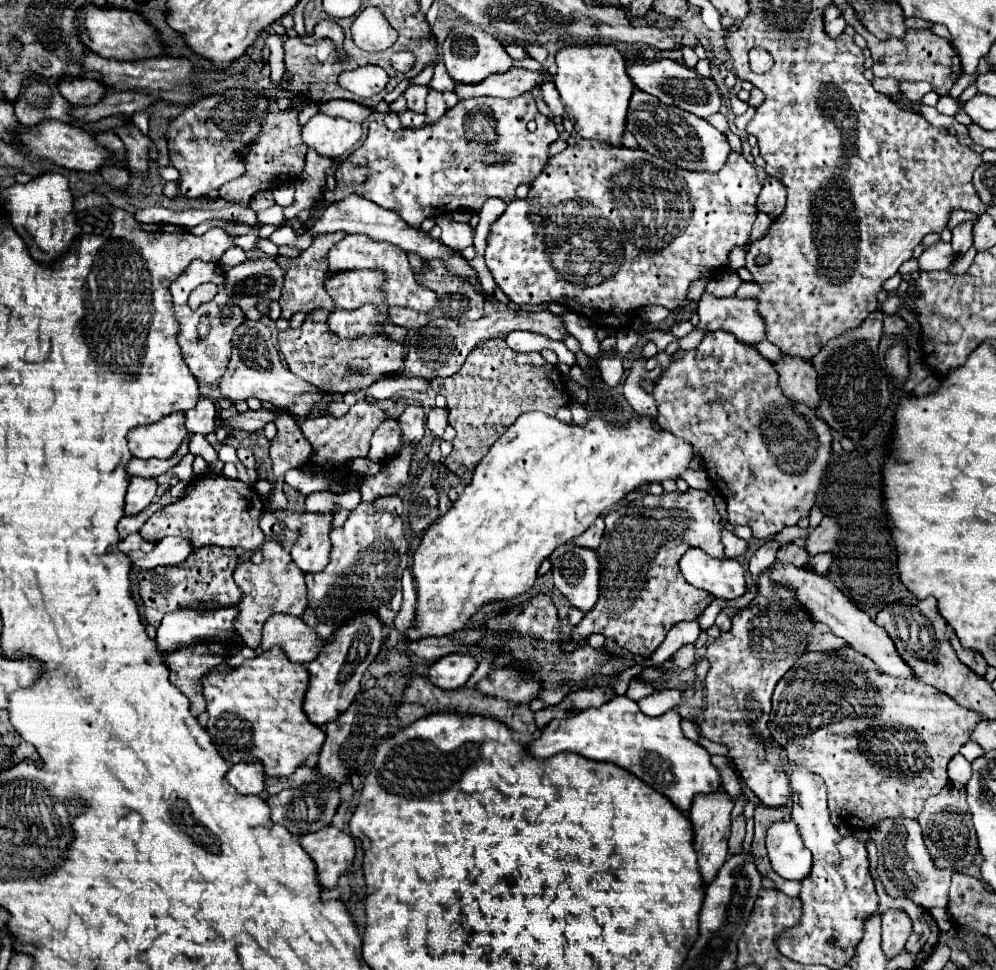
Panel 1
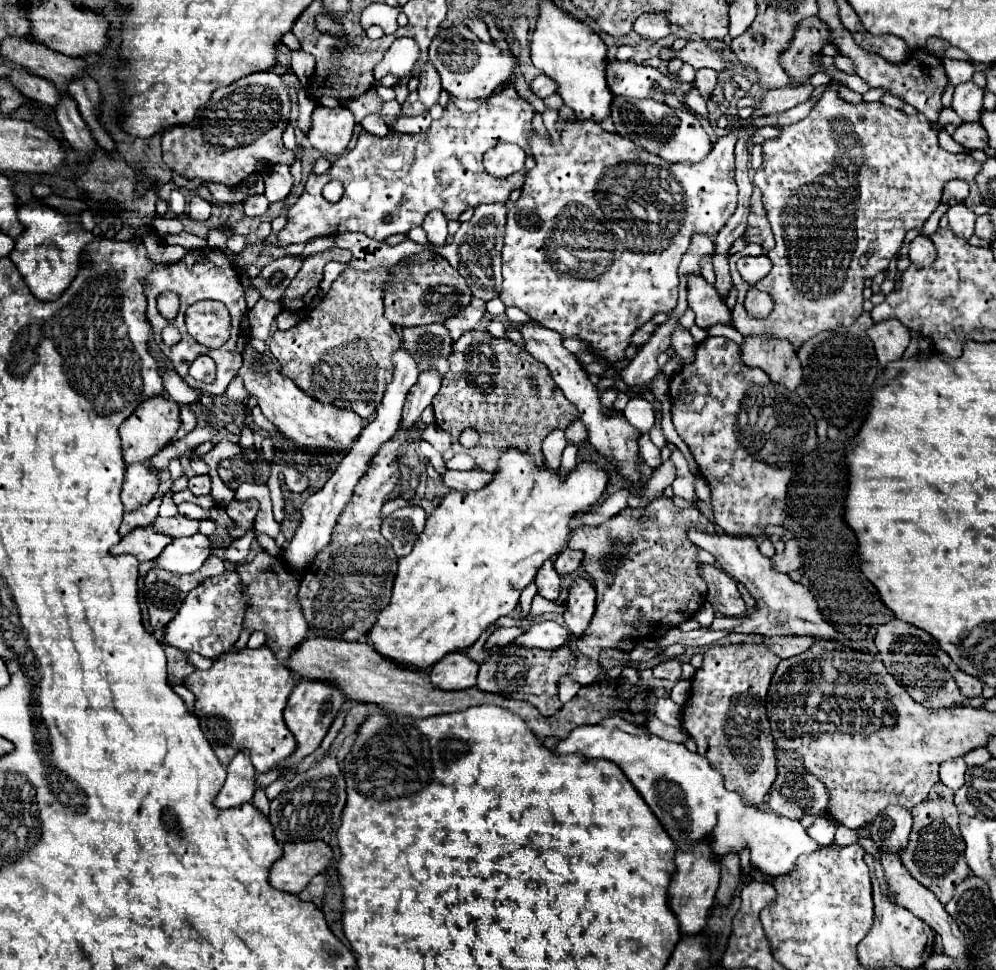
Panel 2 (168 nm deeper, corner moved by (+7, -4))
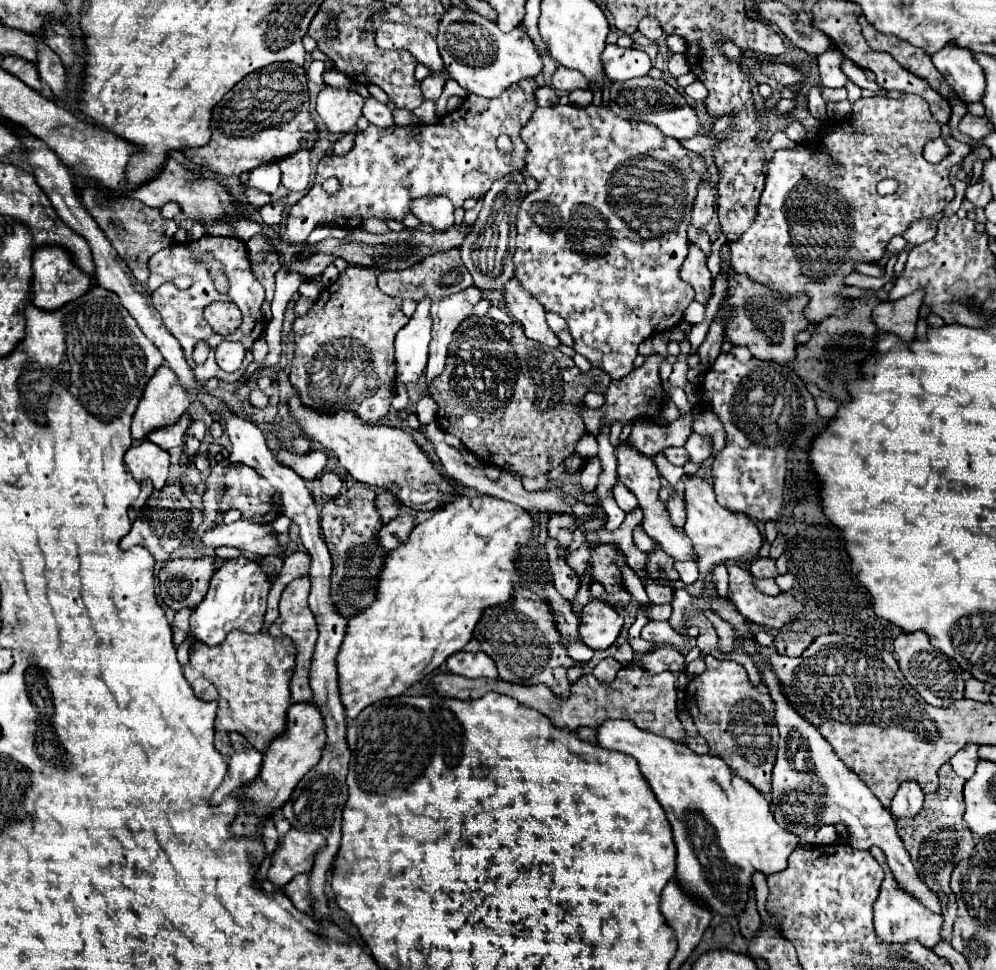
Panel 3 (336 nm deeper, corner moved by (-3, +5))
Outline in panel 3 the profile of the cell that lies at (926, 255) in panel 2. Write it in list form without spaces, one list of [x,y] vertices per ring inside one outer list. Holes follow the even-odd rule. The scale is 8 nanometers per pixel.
[[[940,215],[932,217],[932,219],[920,219],[910,223],[910,227],[906,229],[906,233],[902,235],[910,245],[922,245],[930,239],[934,239],[936,233],[936,221],[940,219]]]

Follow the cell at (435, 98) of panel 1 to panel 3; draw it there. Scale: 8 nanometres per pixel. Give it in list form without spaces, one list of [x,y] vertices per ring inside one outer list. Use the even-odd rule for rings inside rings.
[[[382,23],[376,31],[376,43],[382,49],[408,49],[420,63],[428,65],[432,73],[440,73],[446,69],[438,53],[436,39],[422,29],[396,23]]]

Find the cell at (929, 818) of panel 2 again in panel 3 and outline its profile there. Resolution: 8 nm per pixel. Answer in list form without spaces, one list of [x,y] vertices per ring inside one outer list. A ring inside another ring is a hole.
[[[950,763],[942,765],[938,771],[940,777],[940,787],[936,793],[928,793],[924,799],[924,807],[922,811],[914,817],[914,819],[896,819],[896,827],[898,827],[898,835],[904,841],[906,851],[912,857],[912,863],[920,875],[920,879],[940,895],[942,901],[942,917],[944,917],[944,925],[942,925],[942,939],[950,941],[952,935],[952,923],[956,919],[956,901],[954,901],[954,893],[950,893],[950,873],[954,869],[954,865],[962,859],[968,859],[974,851],[974,839],[972,833],[968,829],[968,825],[964,823],[962,815],[964,815],[964,797],[962,797],[962,787],[964,787],[964,779],[958,777]]]

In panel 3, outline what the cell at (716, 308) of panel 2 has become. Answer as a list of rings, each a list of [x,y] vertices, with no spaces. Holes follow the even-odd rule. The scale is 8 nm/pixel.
[[[690,245],[690,253],[682,265],[682,279],[694,287],[696,301],[708,305],[712,297],[712,273],[706,267],[704,253],[696,245]]]

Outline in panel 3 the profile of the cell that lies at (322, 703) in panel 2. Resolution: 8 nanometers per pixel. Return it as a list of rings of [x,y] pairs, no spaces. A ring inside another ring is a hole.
[[[304,701],[302,705],[290,705],[288,709],[288,723],[286,723],[286,733],[278,739],[274,739],[272,745],[264,751],[262,761],[262,771],[260,775],[244,787],[244,797],[246,797],[246,807],[238,815],[238,819],[232,825],[232,831],[236,835],[254,835],[256,827],[262,825],[262,821],[272,815],[274,809],[282,807],[298,781],[320,761],[322,757],[322,745],[326,745],[326,725],[322,725],[322,713],[318,713],[318,705],[314,701]]]

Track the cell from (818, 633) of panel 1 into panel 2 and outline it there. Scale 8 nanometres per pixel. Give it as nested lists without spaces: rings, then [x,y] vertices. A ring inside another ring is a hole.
[[[774,636],[772,642],[766,642],[768,650],[772,650],[772,654],[782,660],[806,652],[812,644],[814,644],[812,636]]]

